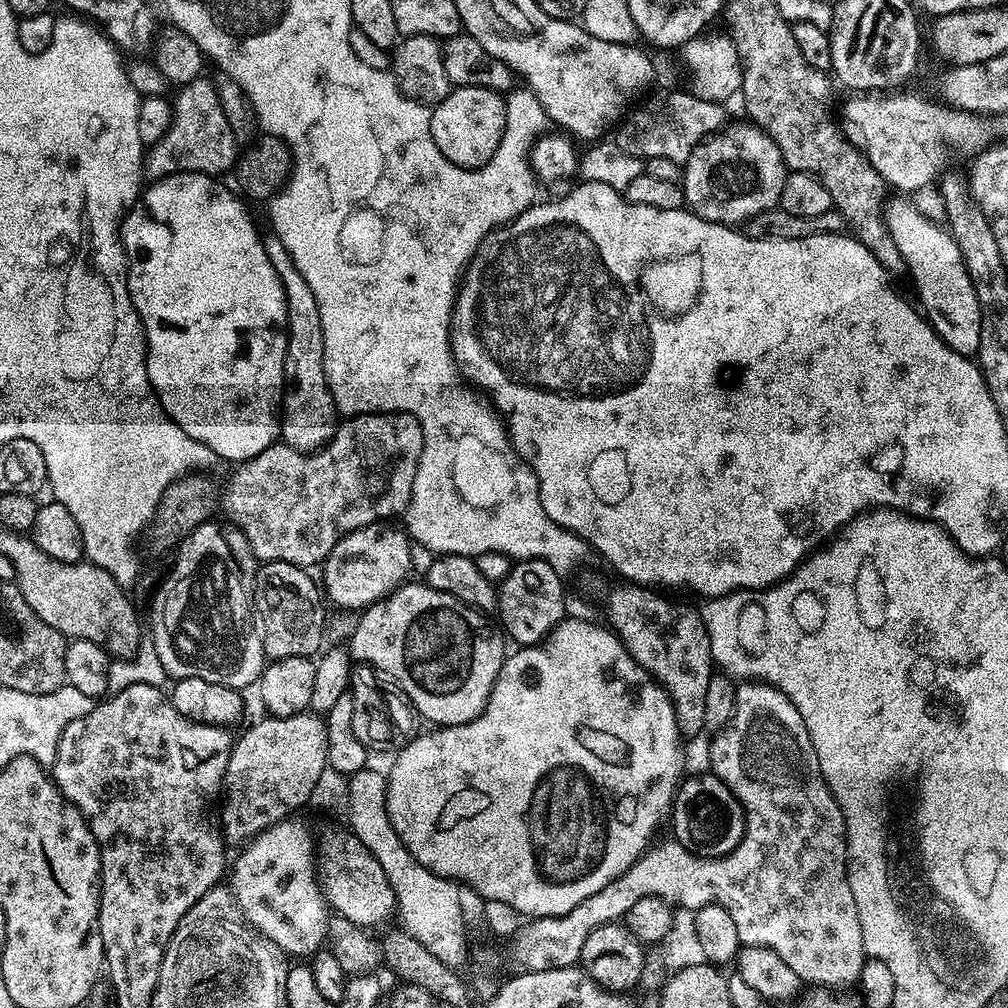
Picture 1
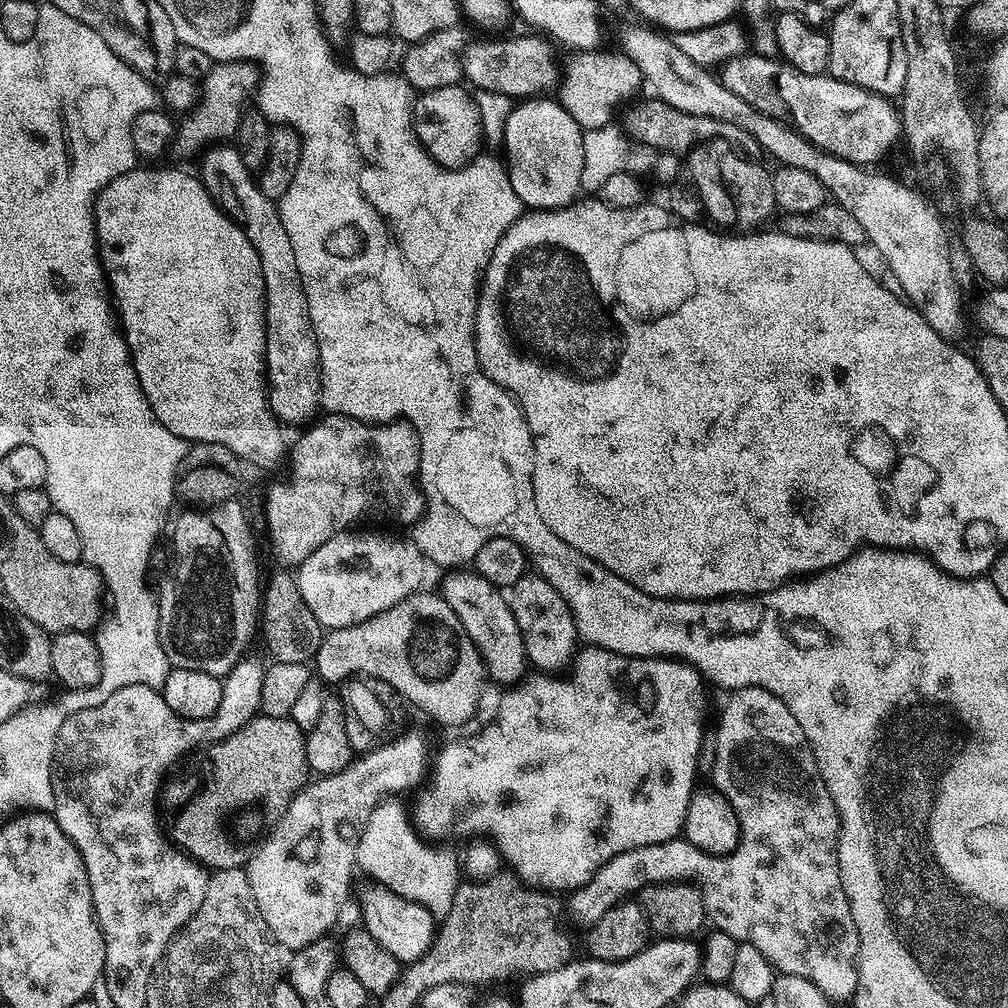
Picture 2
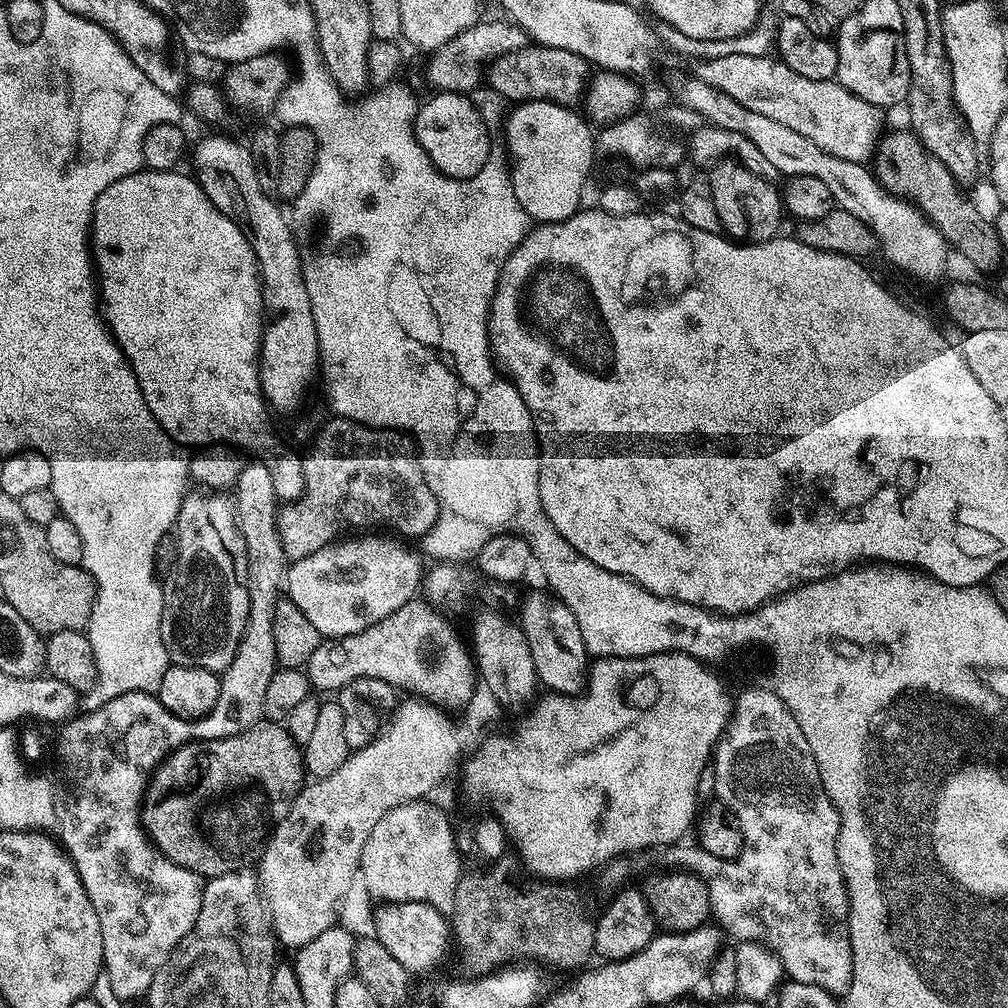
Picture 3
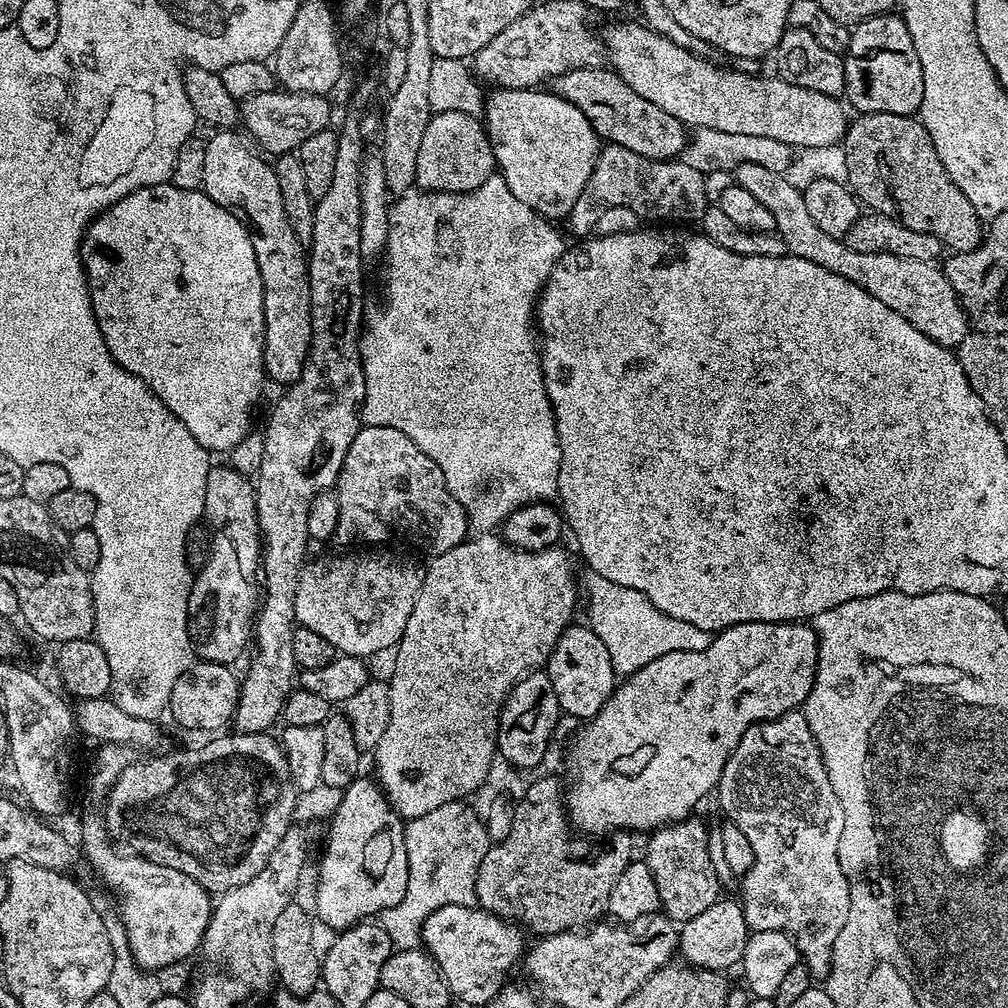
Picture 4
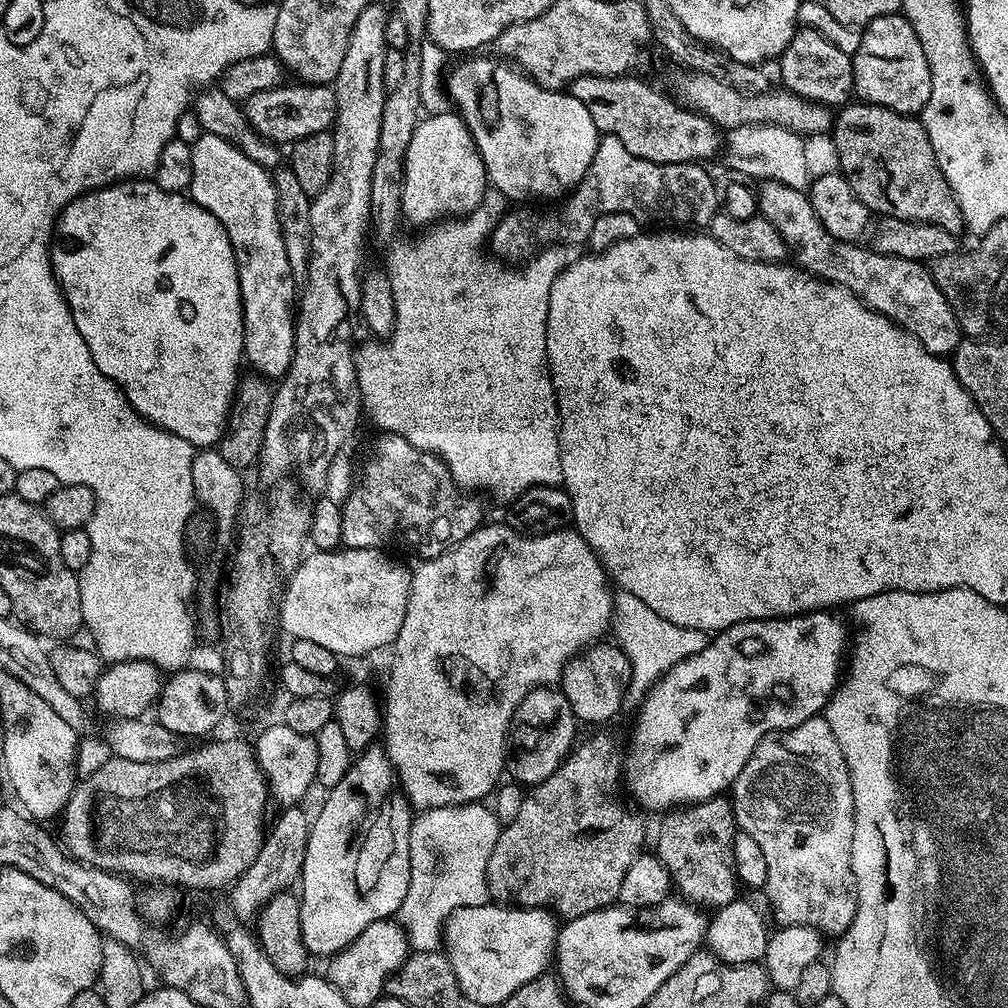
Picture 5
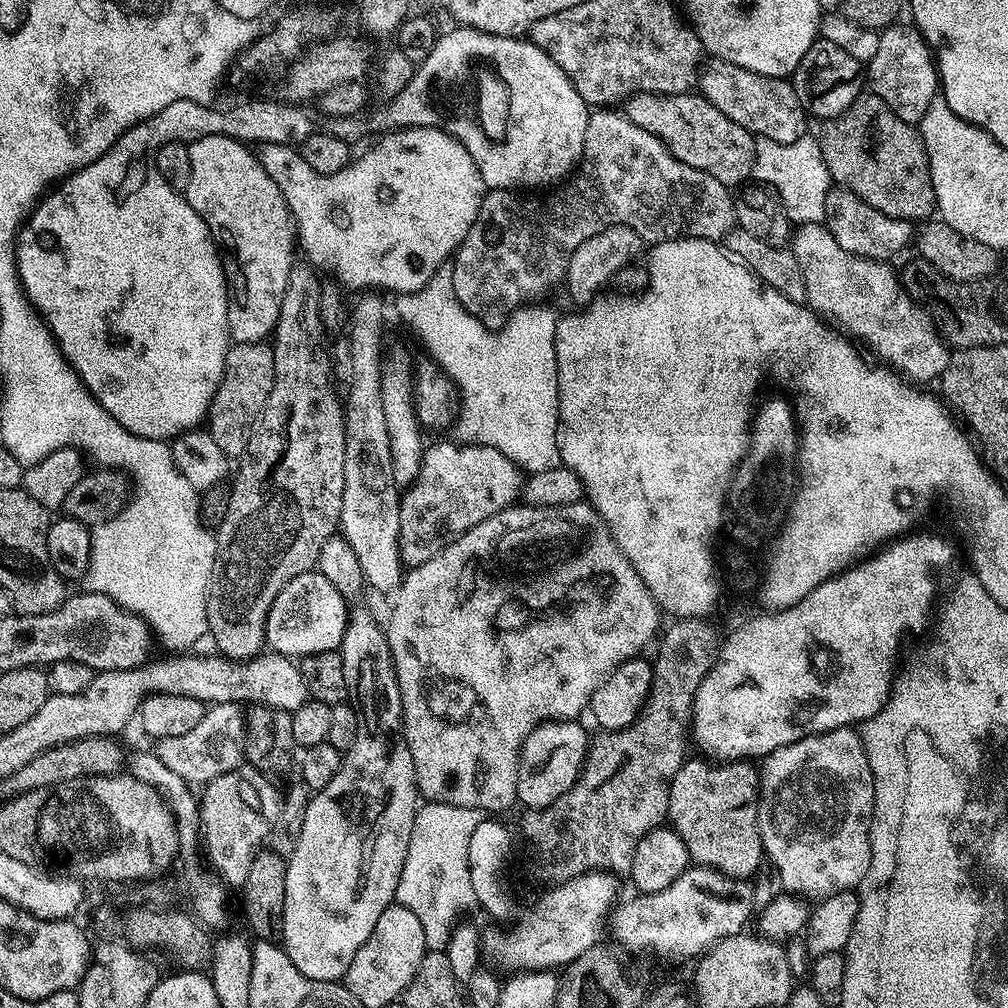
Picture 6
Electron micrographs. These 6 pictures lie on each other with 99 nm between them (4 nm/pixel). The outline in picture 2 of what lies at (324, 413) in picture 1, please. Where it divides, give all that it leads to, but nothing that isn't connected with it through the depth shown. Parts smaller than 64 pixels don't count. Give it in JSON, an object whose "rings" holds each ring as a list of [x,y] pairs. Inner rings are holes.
{"rings":[[[232,146],[213,147],[203,157],[204,166],[200,170],[202,179],[208,191],[216,197],[220,207],[239,224],[246,238],[250,238],[260,259],[268,317],[266,387],[272,412],[281,425],[308,426],[317,419],[322,408],[322,381],[320,341],[312,329],[308,298],[304,293],[304,279],[300,276],[298,261],[294,259],[294,246],[290,246],[290,234],[286,234],[286,226],[282,226],[277,201],[262,194],[257,177],[244,165],[239,151],[235,147],[228,147]]]}

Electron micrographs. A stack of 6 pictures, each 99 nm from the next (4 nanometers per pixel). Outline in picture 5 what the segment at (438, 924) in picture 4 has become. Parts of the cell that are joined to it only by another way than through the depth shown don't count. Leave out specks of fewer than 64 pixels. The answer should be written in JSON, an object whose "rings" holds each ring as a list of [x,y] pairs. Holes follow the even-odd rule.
{"rings":[[[489,902],[480,906],[470,906],[469,908],[458,909],[444,925],[443,931],[443,945],[446,947],[446,955],[448,960],[456,960],[458,970],[454,970],[454,976],[457,977],[458,986],[466,986],[470,988],[468,992],[472,994],[472,999],[482,998],[482,1006],[490,1006],[490,998],[503,998],[508,997],[508,990],[510,986],[504,986],[504,990],[494,988],[494,990],[478,990],[478,978],[480,978],[480,970],[482,970],[482,962],[480,960],[492,960],[492,956],[498,956],[498,954],[492,954],[492,940],[488,940],[488,936],[478,936],[478,934],[488,934],[488,932],[500,932],[500,960],[506,960],[506,956],[526,956],[526,962],[524,962],[524,968],[520,968],[520,986],[526,986],[526,982],[530,982],[534,978],[545,975],[549,971],[550,965],[554,960],[554,953],[556,950],[556,936],[558,931],[558,920],[555,915],[547,907],[542,908],[522,908],[519,906],[509,906],[507,904]]]}

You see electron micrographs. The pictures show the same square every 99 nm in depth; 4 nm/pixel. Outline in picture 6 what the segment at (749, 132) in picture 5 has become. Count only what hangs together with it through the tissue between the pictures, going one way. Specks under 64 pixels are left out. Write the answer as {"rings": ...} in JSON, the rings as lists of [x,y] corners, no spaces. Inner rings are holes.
{"rings":[[[805,138],[789,144],[757,139],[754,176],[761,185],[767,185],[780,196],[787,211],[797,221],[818,224],[825,219],[823,216],[829,215],[828,193],[834,181],[826,170],[822,150],[815,139]]]}

